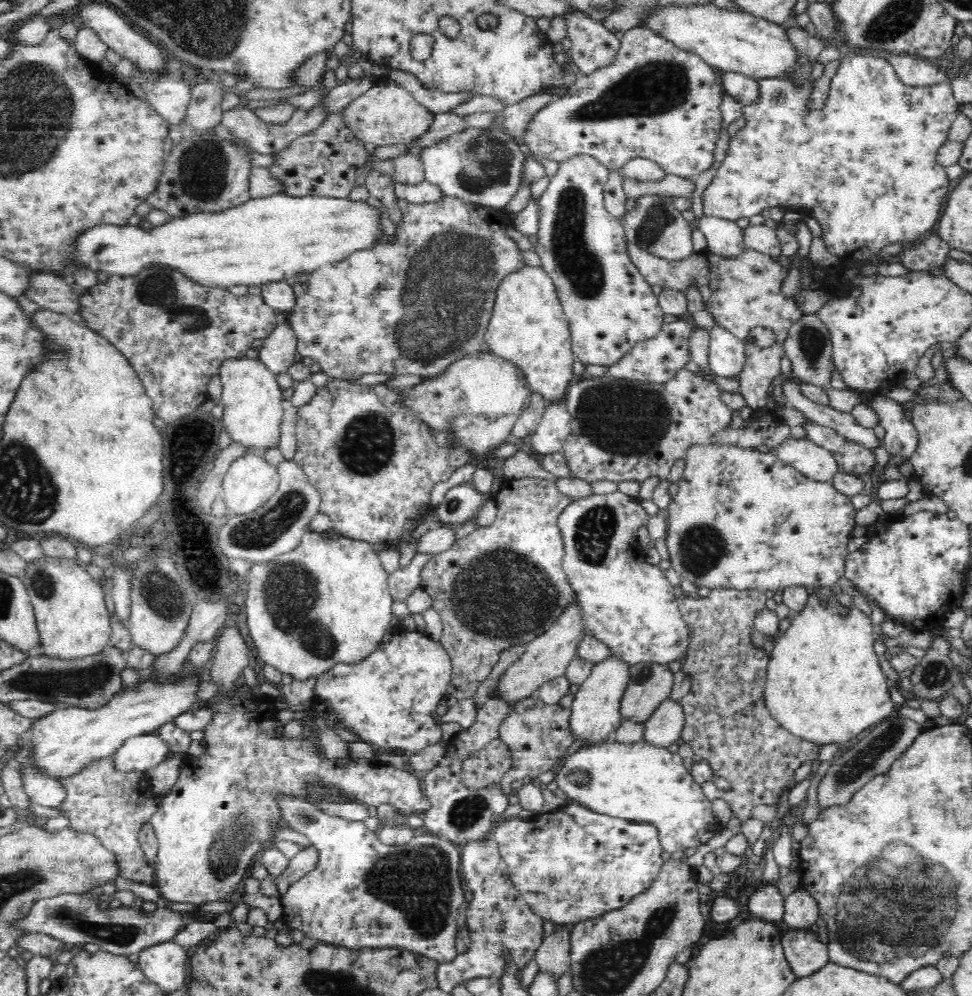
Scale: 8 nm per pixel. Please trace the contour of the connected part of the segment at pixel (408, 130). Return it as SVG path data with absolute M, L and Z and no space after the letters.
M377 79L359 98L340 113L348 121L348 125L356 131L356 135L364 142L377 144L399 143L410 140L423 133L432 122L434 116L428 113L413 96L391 80Z

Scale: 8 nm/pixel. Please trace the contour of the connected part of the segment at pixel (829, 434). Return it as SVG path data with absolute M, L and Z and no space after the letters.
M804 420L802 430L806 438L827 448L833 454L837 468L842 472L860 476L872 470L872 466L876 464L872 449L840 438L832 429L820 426L813 420Z

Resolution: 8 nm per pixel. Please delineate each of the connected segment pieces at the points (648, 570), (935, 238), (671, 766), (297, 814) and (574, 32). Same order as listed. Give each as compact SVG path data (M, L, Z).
M619 490L610 494L592 494L586 498L575 499L571 506L564 510L559 517L559 528L563 537L563 548L565 551L562 569L568 578L572 591L578 597L579 602L584 607L584 618L586 618L586 632L594 633L596 637L604 639L610 643L612 654L624 658L629 664L634 665L638 662L672 662L682 658L687 653L689 647L689 628L684 620L682 620L677 597L674 594L674 588L664 576L664 572L658 571L656 566L652 566L646 562L645 555L649 545L637 546L634 537L636 531L642 526L647 525L648 515L640 498L632 499L630 496L620 492Z
M930 234L908 247L900 256L900 262L910 271L927 271L944 265L949 249L950 246L937 234Z
M611 735L604 741L580 745L574 752L570 752L562 766L556 770L553 780L556 788L566 796L567 803L606 816L654 823L658 827L665 852L672 853L705 844L721 830L721 826L712 818L712 803L704 799L699 784L692 780L687 770L682 764L682 758L670 752L668 747L649 743L644 737L635 741L618 741Z
M289 799L281 803L282 813L284 818L292 825L293 830L305 834L319 852L319 859L316 868L313 868L309 873L303 876L302 880L291 882L285 889L284 894L279 895L280 906L282 906L282 914L280 922L287 923L295 929L302 930L302 934L306 938L320 941L327 945L339 945L348 949L362 948L389 948L390 950L398 950L411 952L416 956L424 957L433 960L437 965L452 964L456 955L453 945L455 935L456 915L458 908L465 901L464 888L462 888L463 878L461 876L461 855L455 847L448 843L447 840L439 836L427 834L422 836L422 844L418 842L420 838L416 838L414 847L409 847L406 843L401 845L385 845L379 841L375 835L375 831L369 830L363 820L352 820L342 815L334 815L326 813L318 809L314 804L306 804L298 799Z
M581 14L566 16L567 37L572 41L569 55L578 73L588 74L611 64L621 43L600 22L593 22Z

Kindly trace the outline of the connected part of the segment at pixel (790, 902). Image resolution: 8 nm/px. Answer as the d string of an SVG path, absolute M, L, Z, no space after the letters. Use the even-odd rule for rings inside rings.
M801 884L796 890L783 896L783 921L792 929L815 929L815 922L820 918L820 909L817 900Z

